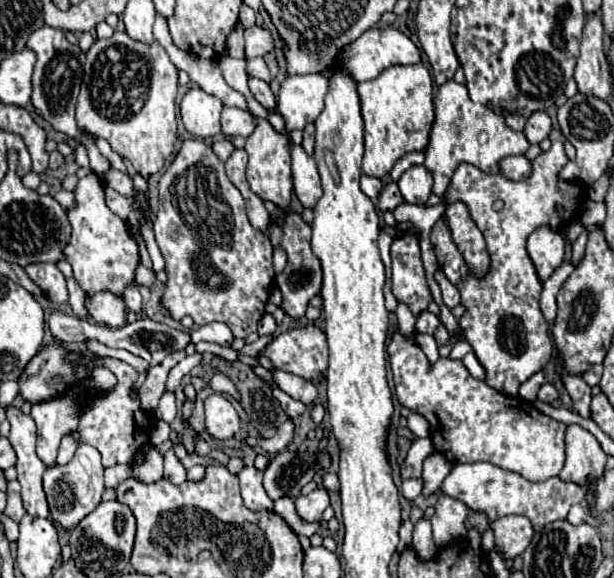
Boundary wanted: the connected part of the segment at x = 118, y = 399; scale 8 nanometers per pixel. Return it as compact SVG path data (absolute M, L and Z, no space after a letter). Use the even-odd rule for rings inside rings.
M98 358L94 364L104 364L106 368L112 368L112 372L116 372L120 388L116 388L112 396L104 396L104 400L96 400L96 408L88 408L88 412L84 412L78 432L82 436L82 442L94 446L102 454L104 466L130 464L132 454L148 440L148 434L152 428L150 418L140 406L138 394L128 396L128 388L132 388L132 380L138 378L138 372L126 362L120 362L116 358Z

